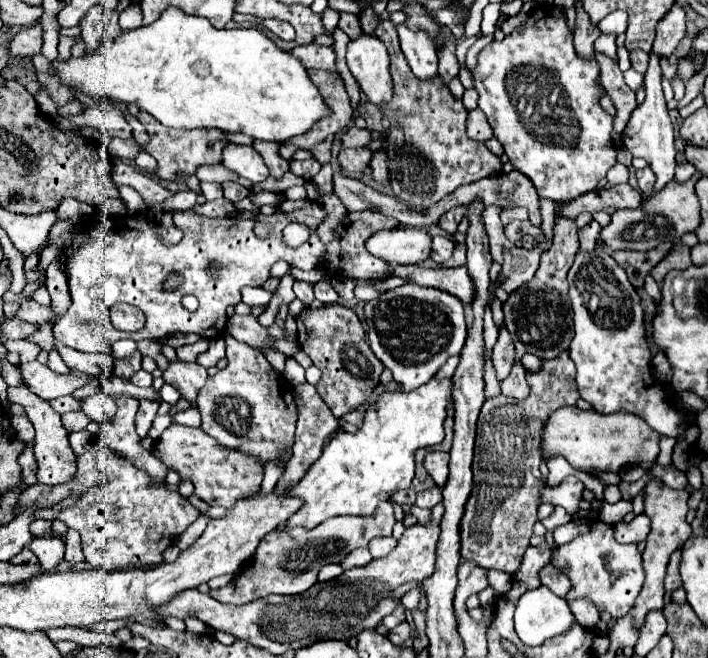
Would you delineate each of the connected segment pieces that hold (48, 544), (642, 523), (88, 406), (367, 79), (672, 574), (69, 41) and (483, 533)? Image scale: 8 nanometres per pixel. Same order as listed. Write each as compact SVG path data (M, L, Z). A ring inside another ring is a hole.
M33 540L31 550L37 556L41 568L45 572L53 572L61 564L61 554L65 552L65 544L61 540Z
M639 514L631 522L613 524L615 540L619 542L619 538L621 538L621 542L627 542L627 544L639 544L641 540L647 538L649 530L651 530L651 522L649 522L647 514Z
M93 394L93 396L87 396L81 400L81 410L95 422L105 422L109 420L111 416L115 415L117 411L117 405L112 398L109 398L107 394Z
M361 32L359 38L349 40L347 66L373 104L381 104L381 100L393 96L393 84L389 84L389 54L375 34Z
M681 548L675 550L669 558L669 566L667 566L667 578L665 578L665 590L667 592L673 592L677 590L683 580L681 580L681 574L679 574L679 564L681 564Z
M67 36L59 38L59 56L57 56L57 62L69 60L69 50L71 50L73 44L75 44L75 38L67 38Z
M567 352L557 356L557 360L543 360L541 372L529 372L531 394L525 400L495 400L493 412L481 412L477 422L475 438L475 458L473 458L473 492L465 506L465 516L461 520L461 556L487 570L501 570L515 574L521 566L523 554L529 548L529 538L533 536L533 524L537 522L539 492L543 488L543 478L539 464L543 460L543 426L547 418L563 406L573 406L579 400L575 384L575 364Z

